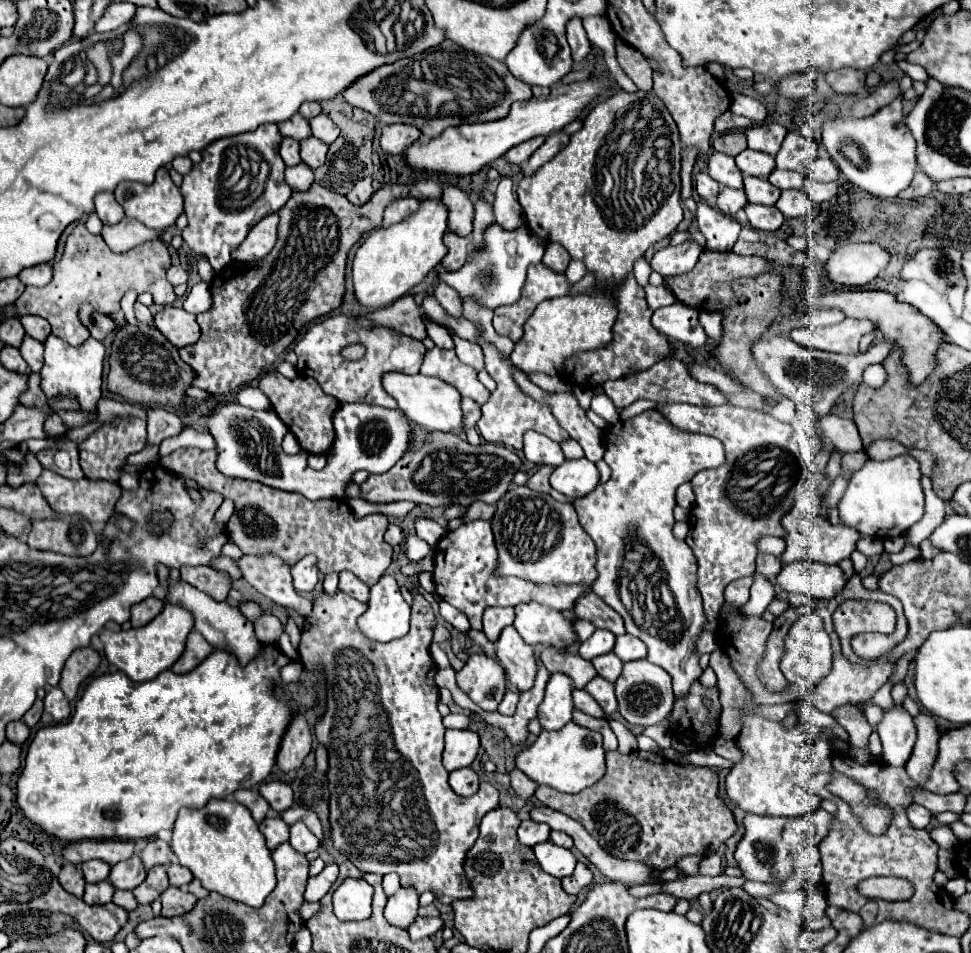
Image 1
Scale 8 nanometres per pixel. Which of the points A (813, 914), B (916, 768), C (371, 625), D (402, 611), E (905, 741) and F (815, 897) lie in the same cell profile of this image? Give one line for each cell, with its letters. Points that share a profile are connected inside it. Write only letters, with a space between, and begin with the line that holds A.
A F
B
C D
E

